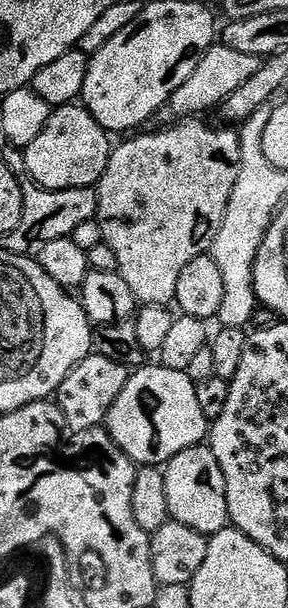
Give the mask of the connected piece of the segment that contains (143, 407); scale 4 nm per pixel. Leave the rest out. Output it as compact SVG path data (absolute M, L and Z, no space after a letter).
M163 363L155 364L145 364L129 376L126 387L122 387L122 395L118 395L114 407L110 407L106 422L108 434L116 446L137 466L167 466L182 451L201 444L210 433L210 423L206 415L202 415L202 407L198 403L196 382L189 379L183 369L167 369Z

